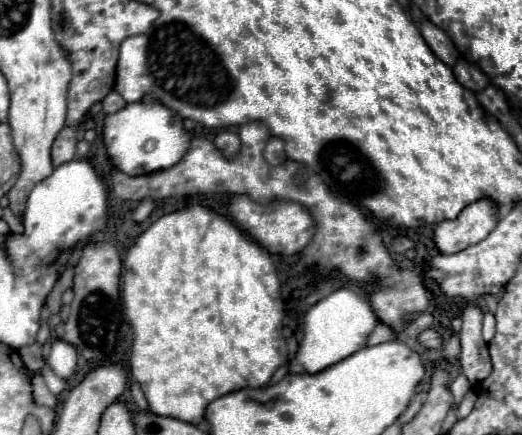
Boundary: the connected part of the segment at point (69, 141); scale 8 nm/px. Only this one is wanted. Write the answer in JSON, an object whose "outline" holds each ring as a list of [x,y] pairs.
{"outline":[[[71,126],[63,128],[53,142],[53,150],[51,150],[53,166],[61,166],[61,164],[73,160],[75,158],[75,144],[77,144],[77,130]]]}

